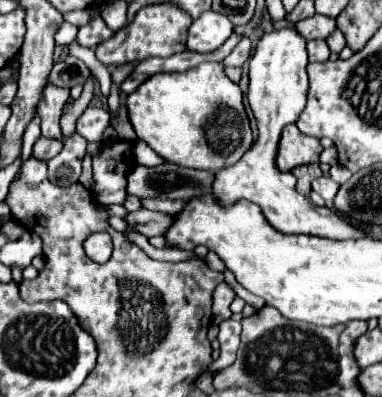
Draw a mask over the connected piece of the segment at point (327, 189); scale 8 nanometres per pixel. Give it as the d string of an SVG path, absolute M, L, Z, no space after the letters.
M319 177L319 179L313 179L311 187L313 187L315 193L319 193L319 195L327 201L327 205L331 205L333 197L335 197L337 191L339 191L339 185L337 185L331 177Z

